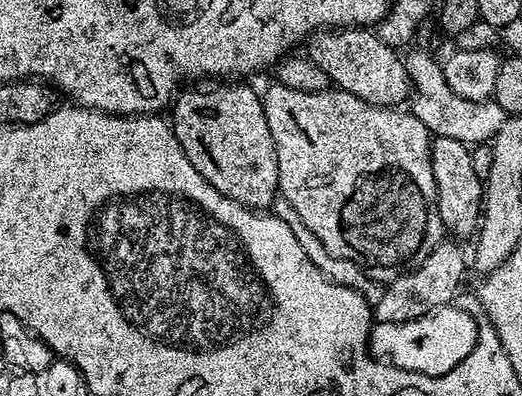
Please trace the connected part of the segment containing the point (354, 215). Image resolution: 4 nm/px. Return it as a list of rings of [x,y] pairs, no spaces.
[[[275,83],[269,85],[268,90],[263,90],[262,100],[266,111],[266,123],[270,123],[270,135],[274,135],[274,151],[278,155],[279,196],[284,197],[290,203],[290,207],[294,207],[294,211],[298,211],[302,223],[306,223],[306,227],[310,227],[310,231],[318,235],[318,240],[326,251],[338,259],[352,260],[372,283],[398,280],[402,272],[400,261],[412,261],[411,263],[425,261],[431,255],[433,247],[441,240],[445,228],[436,202],[436,184],[432,170],[433,135],[428,132],[422,120],[411,111],[400,113],[404,111],[396,107],[371,105],[343,91],[311,93],[310,91],[290,91],[290,87],[282,87]]]

